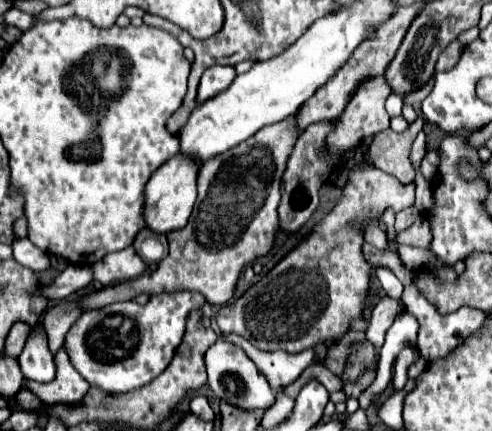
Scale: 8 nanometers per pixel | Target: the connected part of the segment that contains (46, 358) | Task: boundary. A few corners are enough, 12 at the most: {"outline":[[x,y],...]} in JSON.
{"outline":[[32,327],[18,357],[26,379],[48,383],[56,375],[46,331]]}

